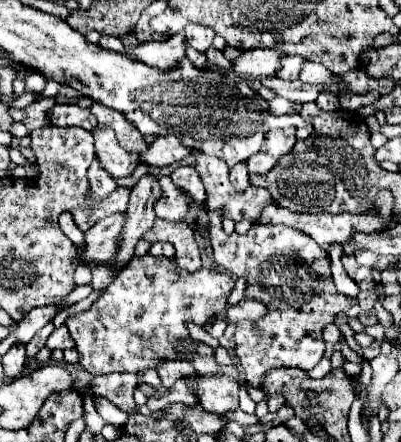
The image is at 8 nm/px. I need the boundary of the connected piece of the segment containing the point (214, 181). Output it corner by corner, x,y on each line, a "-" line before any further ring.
196,152
198,156
198,164
196,164
196,170
206,186
206,206
210,210
218,210
222,214
222,218
230,218
234,222
240,222
240,220
250,220
252,224
260,218
260,212
266,204
272,202
272,196
268,194
268,190
264,188
256,188
256,186
250,186
246,188
246,192
238,192
232,188
230,180
228,180
228,166
224,160
220,158
212,158
212,156
206,156
202,152

